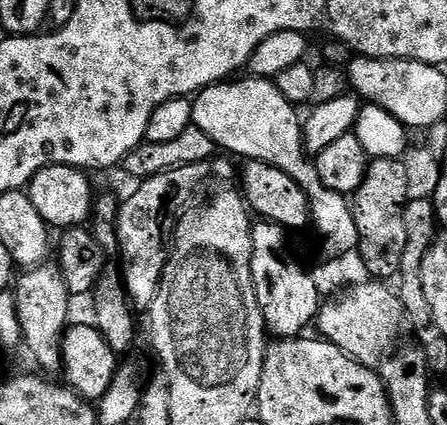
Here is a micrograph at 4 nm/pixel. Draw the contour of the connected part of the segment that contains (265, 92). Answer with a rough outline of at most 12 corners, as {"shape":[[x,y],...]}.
{"shape":[[269,78],[193,98],[217,148],[284,171],[332,251],[358,242],[353,208],[325,187],[297,108]]}

